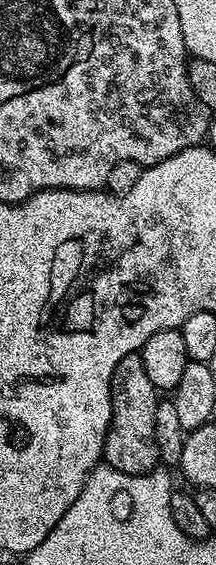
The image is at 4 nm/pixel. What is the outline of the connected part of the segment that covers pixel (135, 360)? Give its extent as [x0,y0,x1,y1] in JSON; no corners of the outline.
[102,353,160,474]

